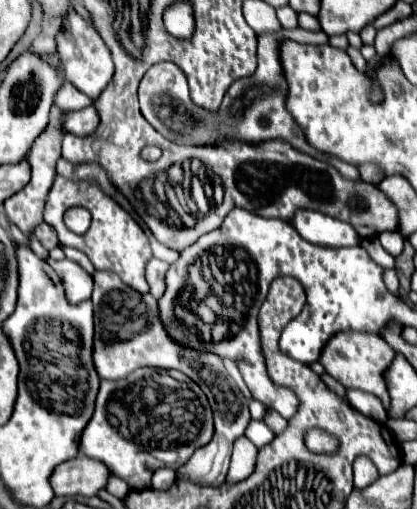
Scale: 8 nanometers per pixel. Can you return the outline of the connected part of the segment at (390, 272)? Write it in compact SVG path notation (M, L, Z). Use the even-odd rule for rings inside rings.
M385 269L385 271L383 271L383 281L385 281L387 289L389 289L393 295L399 291L400 283L395 269Z

